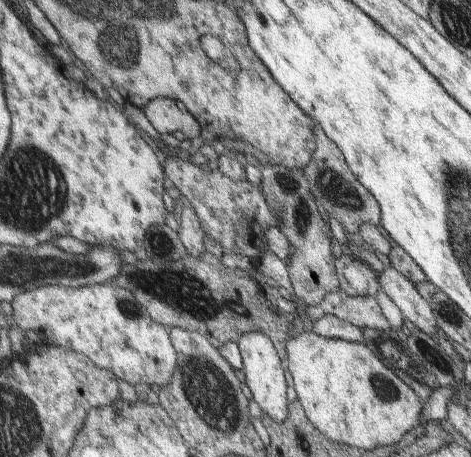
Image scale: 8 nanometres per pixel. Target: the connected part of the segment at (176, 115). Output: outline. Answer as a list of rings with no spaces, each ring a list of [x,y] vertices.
[[[155,97],[143,108],[144,114],[157,134],[171,134],[179,130],[186,136],[199,135],[200,125],[189,112],[181,112],[173,99]]]

